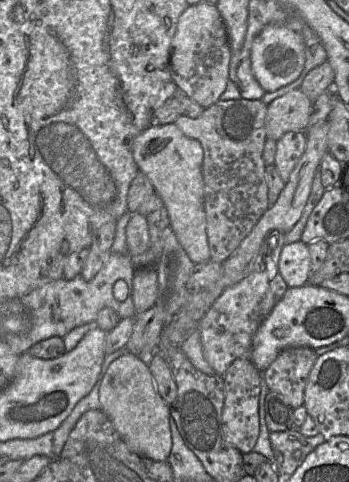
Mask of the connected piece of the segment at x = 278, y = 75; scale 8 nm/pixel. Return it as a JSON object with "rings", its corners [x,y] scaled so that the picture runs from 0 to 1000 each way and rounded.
{"rings":[[[768,50],[728,81],[719,102],[722,149],[762,191],[782,191],[842,170],[874,133],[874,87],[868,75],[811,50]]]}

